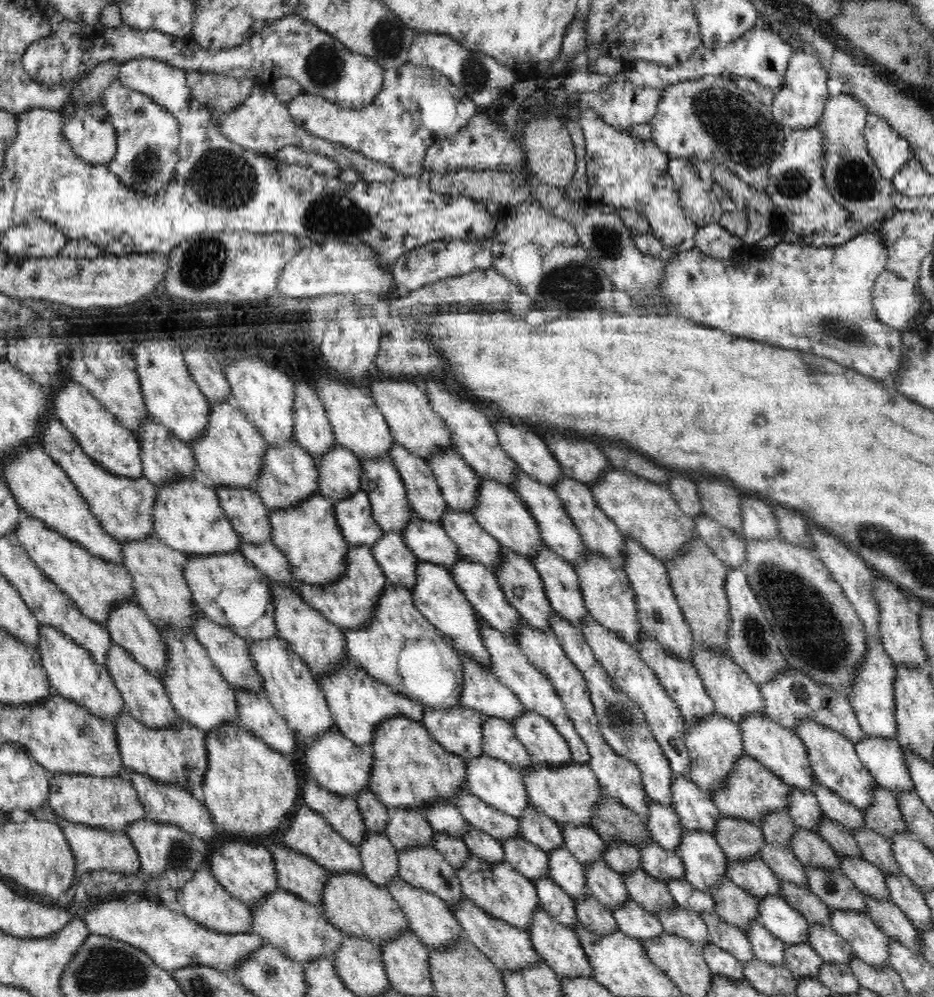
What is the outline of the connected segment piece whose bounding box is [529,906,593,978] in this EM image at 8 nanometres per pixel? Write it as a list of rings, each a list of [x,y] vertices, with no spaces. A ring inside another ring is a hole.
[[[541,906],[533,912],[531,920],[533,921],[529,926],[529,933],[532,946],[539,954],[541,960],[543,960],[559,978],[574,978],[579,976],[593,978],[591,964],[587,959],[580,939],[572,928],[556,921],[556,919],[552,918]]]

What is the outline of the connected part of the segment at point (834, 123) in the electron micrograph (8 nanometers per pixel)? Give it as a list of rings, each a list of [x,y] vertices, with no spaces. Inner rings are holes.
[[[844,92],[837,97],[829,96],[817,125],[824,135],[824,181],[828,190],[854,221],[866,230],[894,211],[895,192],[893,181],[882,176],[870,156],[864,136],[868,113],[864,104]]]

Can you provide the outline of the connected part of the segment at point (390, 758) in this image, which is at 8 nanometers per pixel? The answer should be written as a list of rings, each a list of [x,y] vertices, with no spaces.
[[[406,717],[388,718],[376,726],[376,738],[372,742],[373,761],[372,776],[367,788],[388,808],[406,807],[421,812],[432,801],[452,801],[453,796],[462,788],[466,788],[468,765],[465,759],[445,750],[421,724]]]

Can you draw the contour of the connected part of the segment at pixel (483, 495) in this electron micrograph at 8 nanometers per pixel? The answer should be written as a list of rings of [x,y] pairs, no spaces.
[[[480,478],[477,497],[478,504],[471,510],[472,516],[501,545],[526,556],[529,560],[535,555],[536,549],[540,545],[545,545],[541,540],[541,532],[537,522],[510,486],[492,479]]]

